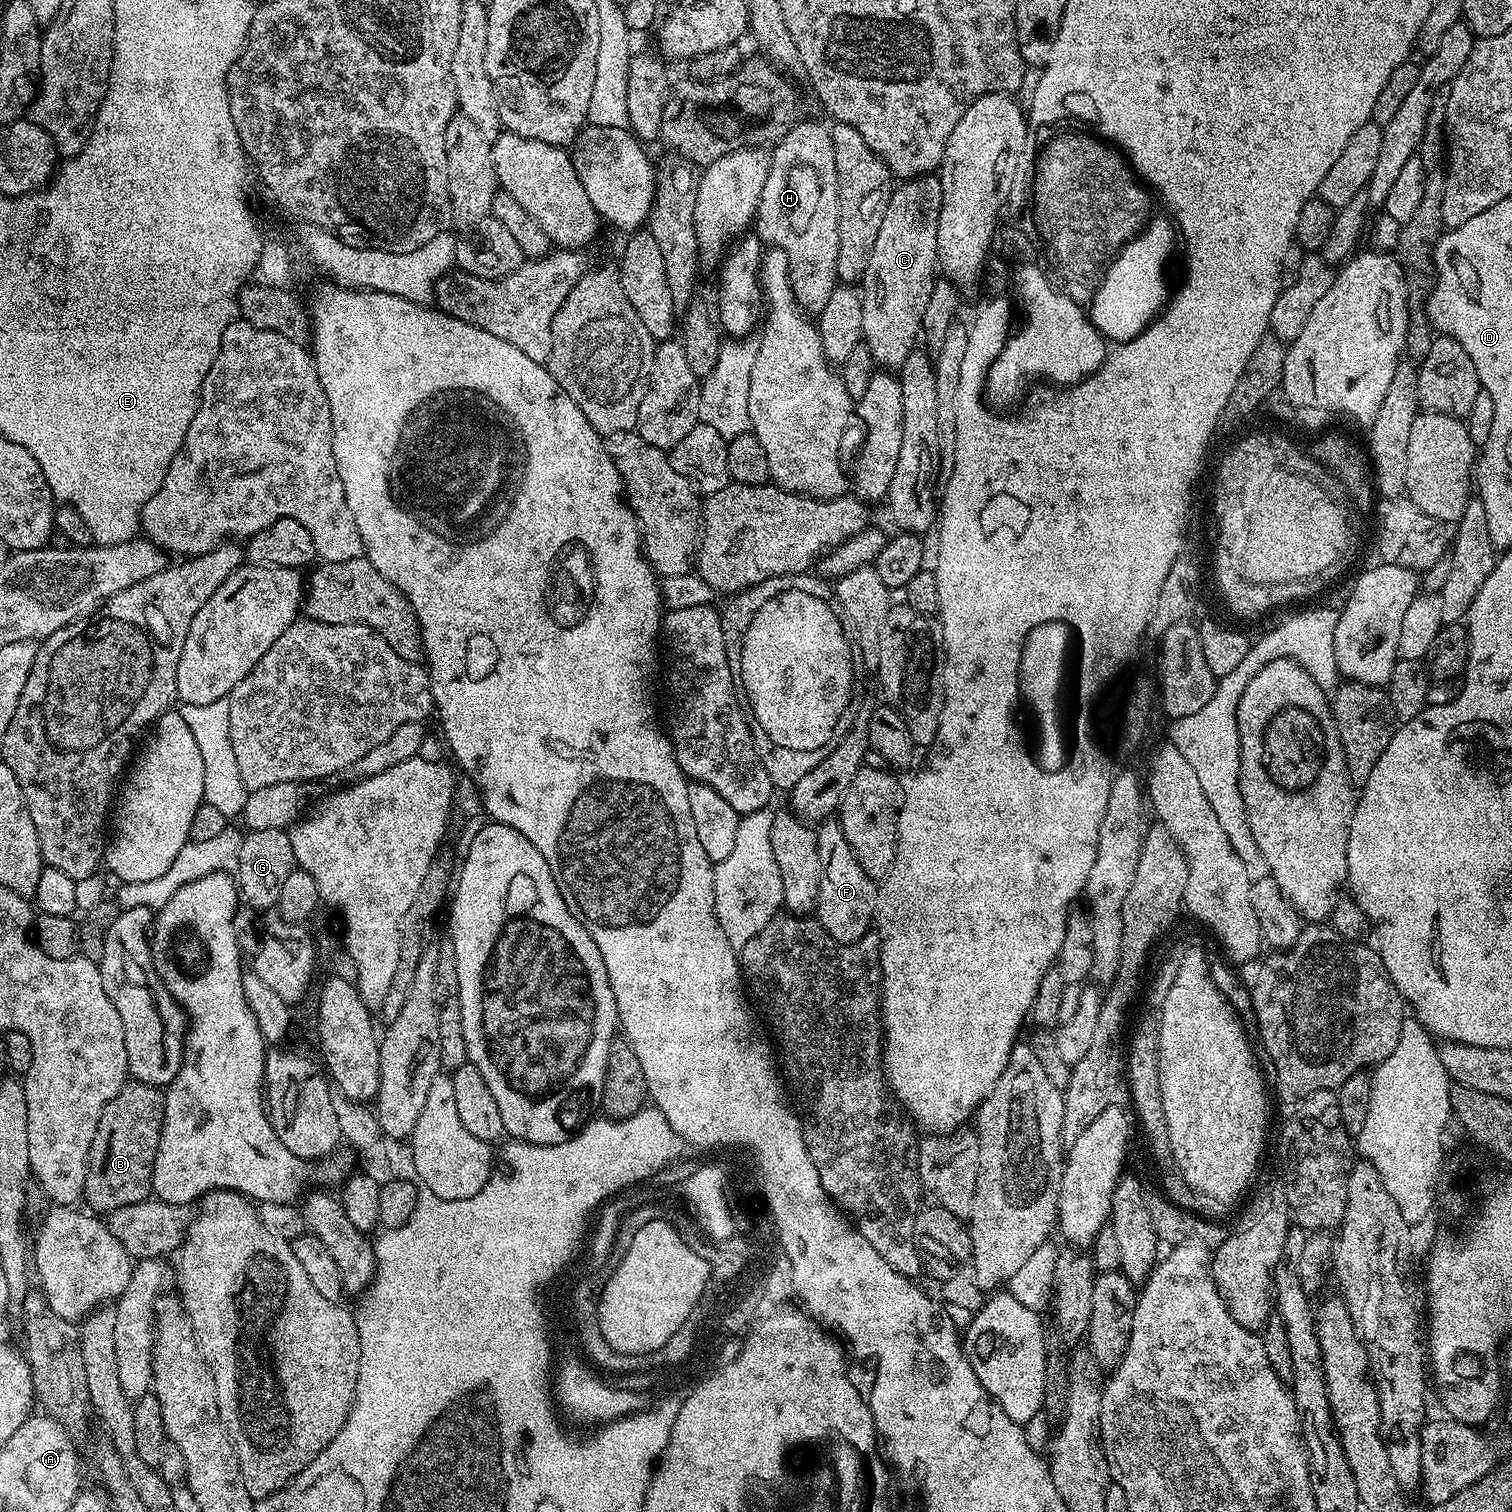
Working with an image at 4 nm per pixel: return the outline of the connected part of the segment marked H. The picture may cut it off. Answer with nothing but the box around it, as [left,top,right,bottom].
[754,120,838,314]

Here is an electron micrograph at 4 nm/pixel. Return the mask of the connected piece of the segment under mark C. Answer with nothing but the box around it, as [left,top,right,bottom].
[862,174,942,370]

